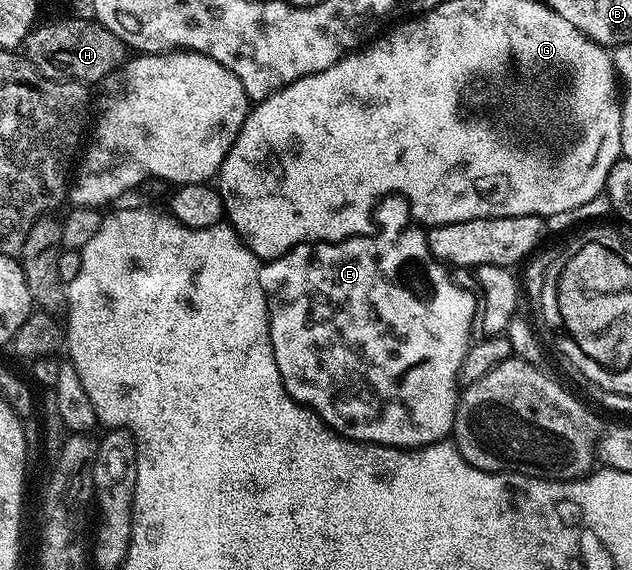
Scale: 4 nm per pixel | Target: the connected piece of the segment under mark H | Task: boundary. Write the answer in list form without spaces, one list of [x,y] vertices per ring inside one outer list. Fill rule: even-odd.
[[[92,18],[37,23],[31,34],[24,39],[22,52],[46,78],[74,80],[85,86],[96,83],[99,85],[107,80],[126,59],[126,45],[117,36],[110,34],[110,30],[106,30],[103,24]]]

